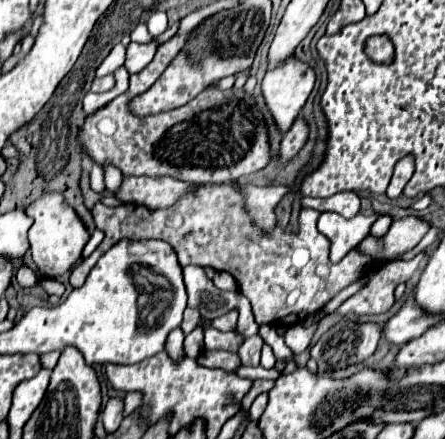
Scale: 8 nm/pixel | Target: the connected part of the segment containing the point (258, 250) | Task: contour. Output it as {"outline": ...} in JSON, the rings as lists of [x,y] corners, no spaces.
{"outline":[[[231,184],[201,186],[163,210],[149,210],[139,204],[119,204],[109,208],[97,202],[91,208],[91,214],[95,228],[101,230],[105,238],[97,250],[71,272],[69,284],[73,288],[81,288],[89,270],[119,240],[159,238],[173,246],[183,268],[187,264],[199,264],[203,268],[209,266],[213,270],[229,272],[235,278],[239,292],[249,298],[257,324],[295,326],[303,322],[309,314],[321,310],[339,290],[359,280],[373,264],[371,258],[355,250],[351,250],[339,264],[331,264],[329,240],[317,230],[319,212],[311,208],[304,207],[300,211],[298,232],[285,232],[279,226],[271,232],[263,232],[243,206],[243,194]]]}

